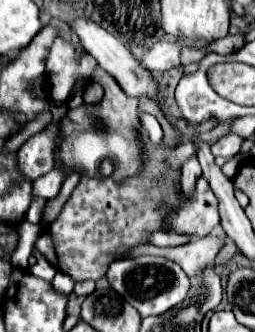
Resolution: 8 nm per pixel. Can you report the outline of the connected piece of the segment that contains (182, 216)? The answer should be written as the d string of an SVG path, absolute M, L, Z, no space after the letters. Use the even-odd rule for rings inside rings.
M198 179L196 193L192 199L186 201L182 195L182 209L178 209L170 221L168 229L176 233L188 233L204 237L220 223L218 217L218 199L212 193L206 179Z

